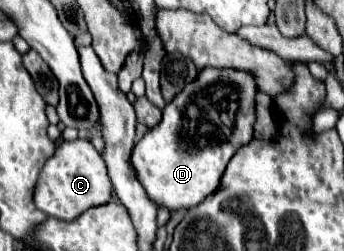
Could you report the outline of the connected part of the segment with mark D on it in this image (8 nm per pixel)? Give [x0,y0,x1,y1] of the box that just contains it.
[131,67,257,211]

